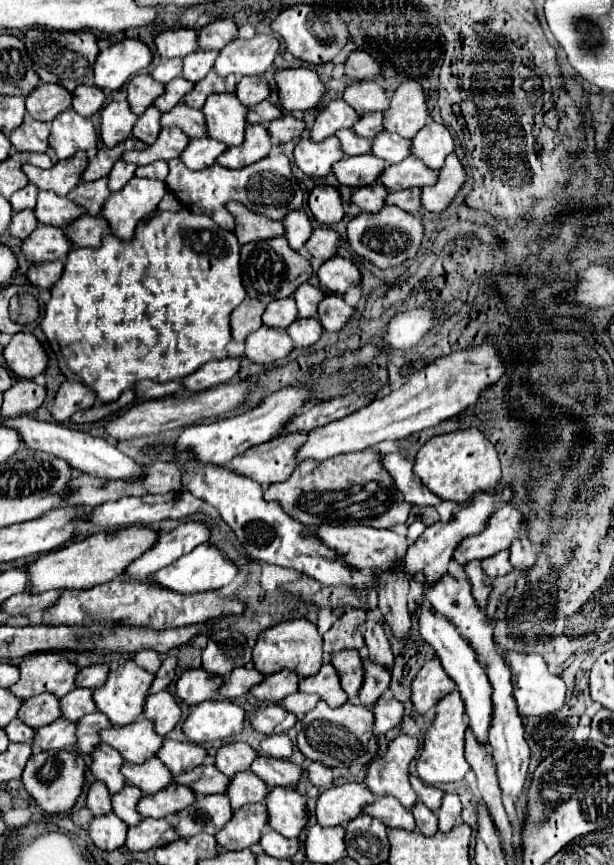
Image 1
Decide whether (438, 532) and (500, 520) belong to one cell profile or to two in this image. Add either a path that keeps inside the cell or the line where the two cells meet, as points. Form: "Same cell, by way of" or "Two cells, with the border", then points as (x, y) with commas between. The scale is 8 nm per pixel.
Two cells, with the border (452, 560), (457, 545), (465, 537), (480, 533), (486, 525), (486, 520), (490, 517), (490, 514), (493, 514), (498, 504), (508, 504)

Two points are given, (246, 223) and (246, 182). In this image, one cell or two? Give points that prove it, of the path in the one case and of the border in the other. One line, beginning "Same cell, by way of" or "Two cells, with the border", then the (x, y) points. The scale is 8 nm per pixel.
Two cells, with the border (234, 231), (236, 218), (228, 210), (228, 204), (230, 203), (241, 204), (244, 208), (250, 209), (250, 212), (258, 213), (258, 216), (282, 221)

